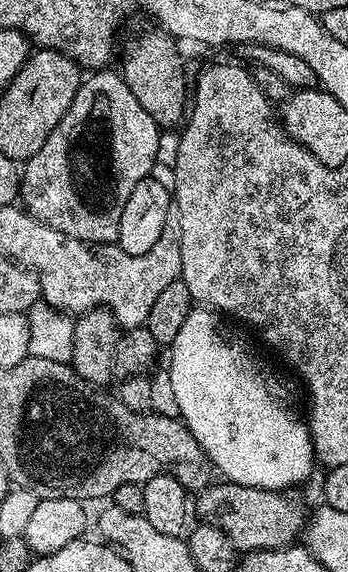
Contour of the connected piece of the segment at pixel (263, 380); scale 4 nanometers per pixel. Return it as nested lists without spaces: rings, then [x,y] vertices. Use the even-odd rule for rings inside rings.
[[[195,307],[187,315],[179,335],[175,335],[171,346],[173,354],[169,357],[167,370],[171,377],[172,389],[175,391],[175,400],[178,403],[180,420],[185,422],[185,426],[195,435],[197,442],[203,447],[203,451],[209,457],[209,464],[214,470],[222,473],[226,482],[235,485],[246,485],[247,487],[259,487],[260,489],[276,489],[284,491],[300,486],[300,481],[305,481],[309,477],[309,472],[315,466],[313,456],[313,437],[309,434],[308,424],[303,420],[303,413],[297,410],[297,405],[293,402],[293,393],[289,390],[289,385],[285,381],[280,381],[273,373],[261,373],[261,361],[249,350],[249,345],[232,329],[234,326],[217,325],[218,314],[208,307]]]

